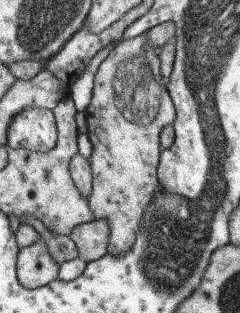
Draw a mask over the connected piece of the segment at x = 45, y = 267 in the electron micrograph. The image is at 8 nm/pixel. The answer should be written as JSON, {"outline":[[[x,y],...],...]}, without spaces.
{"outline":[[[41,237],[36,245],[23,248],[17,255],[17,278],[28,289],[38,289],[57,279],[59,265],[52,261]]]}

